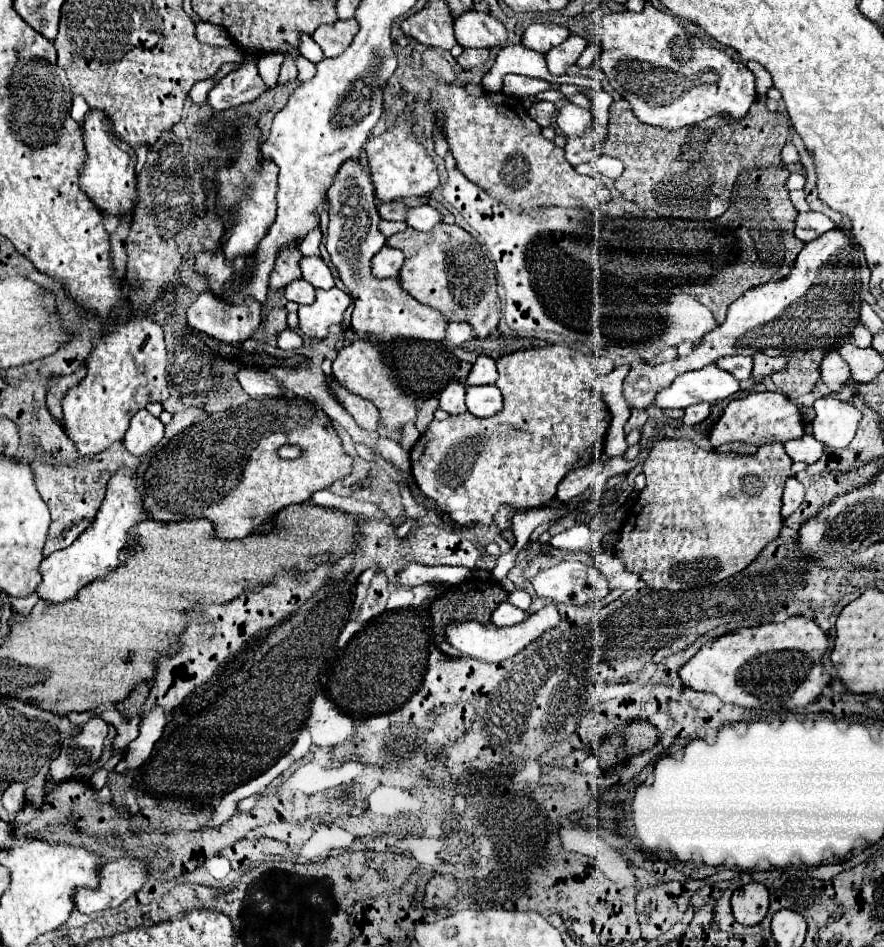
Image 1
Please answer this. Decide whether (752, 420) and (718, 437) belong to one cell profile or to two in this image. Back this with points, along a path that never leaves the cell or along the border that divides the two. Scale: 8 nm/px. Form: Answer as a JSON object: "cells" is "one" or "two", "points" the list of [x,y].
{"cells":"one","points":[[738,434]]}

